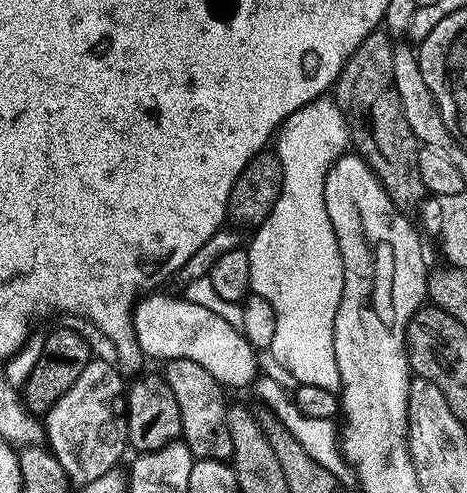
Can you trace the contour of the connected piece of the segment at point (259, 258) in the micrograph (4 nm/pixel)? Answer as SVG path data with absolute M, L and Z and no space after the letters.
M328 99L310 101L294 110L294 114L286 117L280 125L274 137L274 151L282 162L282 194L271 214L253 231L256 233L252 236L252 245L248 244L246 251L250 258L252 292L260 295L276 315L276 325L272 328L271 359L284 366L296 384L322 386L322 390L339 393L340 375L334 358L334 318L342 298L344 267L332 223L324 210L324 179L337 157L345 155L346 116L340 113L334 101Z

